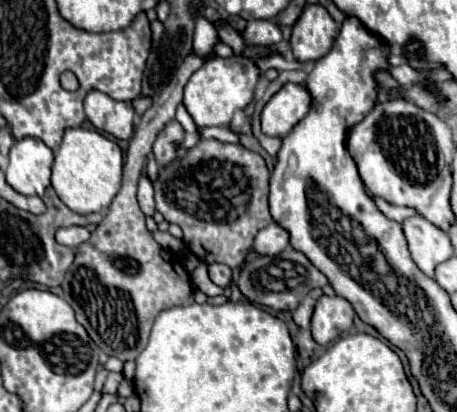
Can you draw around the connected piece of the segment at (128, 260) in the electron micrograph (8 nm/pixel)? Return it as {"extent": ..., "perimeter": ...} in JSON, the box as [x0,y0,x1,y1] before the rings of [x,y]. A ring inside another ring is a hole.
{"extent":[63,55,203,361],"perimeter":[[[189,55],[177,69],[173,81],[153,101],[153,105],[141,115],[141,125],[131,137],[127,161],[123,167],[123,187],[115,195],[107,217],[99,223],[97,231],[87,243],[77,249],[75,261],[63,281],[63,299],[73,307],[77,321],[87,329],[95,345],[111,357],[135,361],[145,349],[151,325],[161,309],[193,303],[191,275],[183,263],[169,251],[165,251],[147,231],[145,215],[137,205],[137,181],[141,167],[153,147],[159,131],[173,121],[175,109],[181,103],[185,81],[203,65],[203,59]]]}

